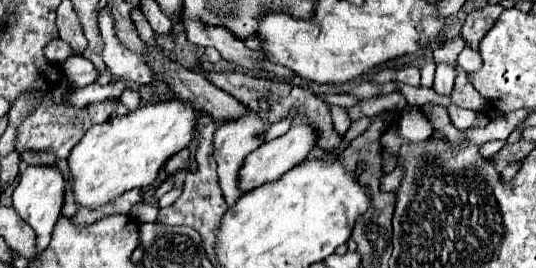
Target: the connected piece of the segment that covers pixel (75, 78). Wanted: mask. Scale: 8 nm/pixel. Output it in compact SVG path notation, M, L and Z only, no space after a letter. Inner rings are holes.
M71 56L61 64L63 74L69 78L69 86L77 88L77 86L87 86L91 82L95 82L97 78L97 70L95 66L83 58L83 56Z

